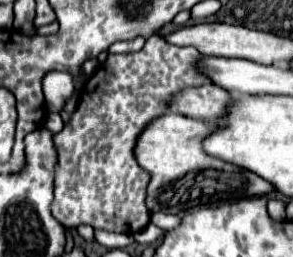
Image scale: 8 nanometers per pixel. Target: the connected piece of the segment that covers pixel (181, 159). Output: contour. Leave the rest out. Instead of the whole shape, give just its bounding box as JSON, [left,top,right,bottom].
[136,111,276,215]

